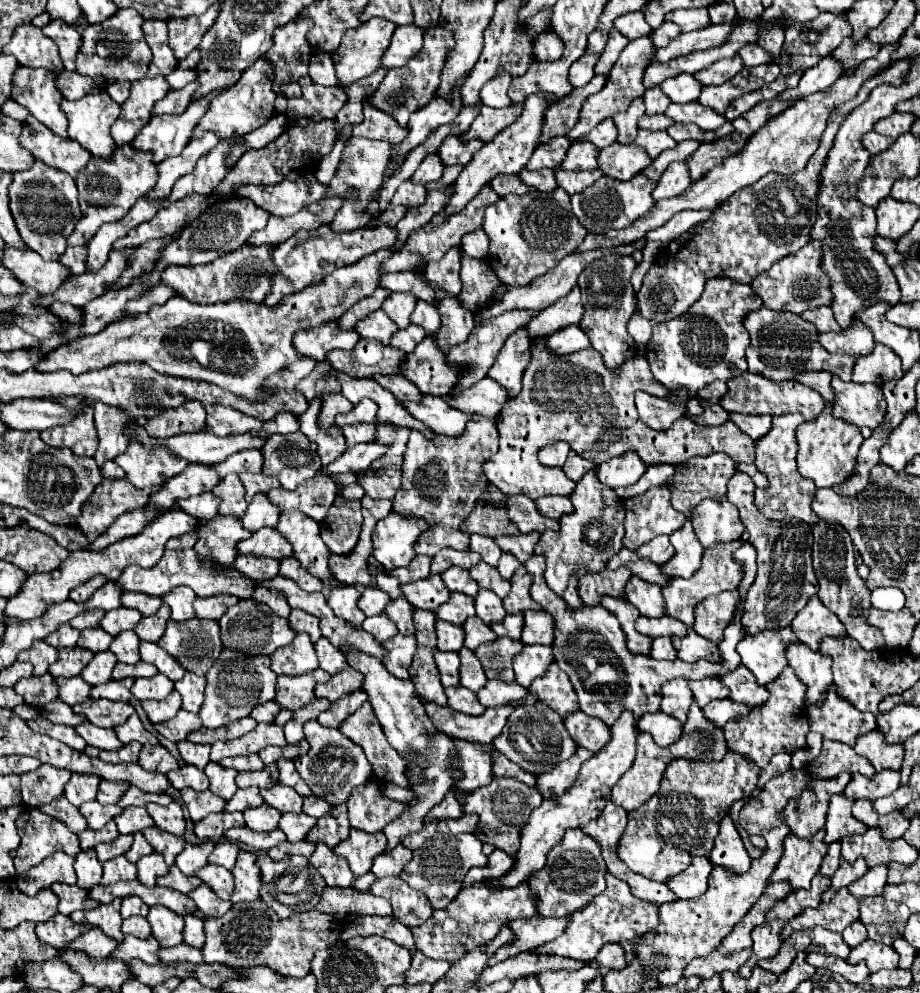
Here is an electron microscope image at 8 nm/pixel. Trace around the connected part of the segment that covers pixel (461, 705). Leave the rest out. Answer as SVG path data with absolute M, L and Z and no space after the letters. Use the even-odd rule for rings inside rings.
M455 686L455 688L447 688L445 690L447 698L449 698L449 706L457 712L463 712L463 714L469 714L469 716L479 716L479 712L483 712L485 708L479 704L477 696L463 688L463 686Z

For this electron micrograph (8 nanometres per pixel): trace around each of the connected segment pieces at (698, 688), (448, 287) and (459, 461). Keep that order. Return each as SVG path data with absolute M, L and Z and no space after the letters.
M707 678L701 682L689 682L693 700L699 708L707 706L711 700L717 698L727 698L727 688L723 688L723 684L717 678Z
M451 248L441 260L427 264L424 277L447 294L457 296L461 292L459 268L461 268L461 250Z
M471 416L467 432L457 438L435 434L431 440L425 440L421 432L411 432L407 450L403 454L401 488L393 498L393 512L403 516L409 514L429 524L429 528L421 532L415 542L417 554L435 556L443 548L469 548L469 534L461 532L459 524L471 514L477 498L489 484L487 476L483 474L483 464L497 452L497 442L499 434L495 422L483 416Z

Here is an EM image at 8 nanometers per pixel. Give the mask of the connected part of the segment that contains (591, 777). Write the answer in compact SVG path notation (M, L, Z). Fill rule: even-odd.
M623 712L623 716L619 716L619 720L611 728L611 740L607 742L607 746L583 764L575 784L565 794L555 798L545 798L539 808L533 808L527 824L521 828L521 848L517 852L517 860L511 872L501 876L499 880L487 880L487 884L495 884L495 888L513 888L521 884L533 872L543 868L547 852L555 844L559 844L567 828L581 828L591 820L595 820L595 816L599 816L599 812L603 812L605 804L609 802L611 788L631 768L635 760L635 740L637 740L635 720L631 712Z

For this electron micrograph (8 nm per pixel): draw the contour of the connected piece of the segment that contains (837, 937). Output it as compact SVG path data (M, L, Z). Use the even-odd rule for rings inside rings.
M825 928L799 930L799 932L793 932L781 944L781 950L777 956L773 956L771 960L759 960L759 966L773 972L773 974L781 974L791 966L797 952L833 954L833 956L839 956L845 960L851 950L847 948L847 944L843 944L841 934L837 934L837 932L827 932Z

